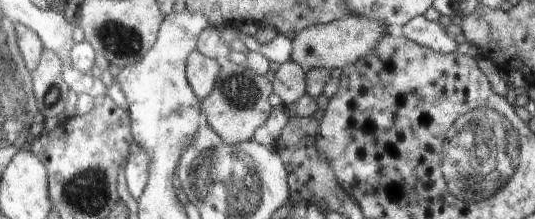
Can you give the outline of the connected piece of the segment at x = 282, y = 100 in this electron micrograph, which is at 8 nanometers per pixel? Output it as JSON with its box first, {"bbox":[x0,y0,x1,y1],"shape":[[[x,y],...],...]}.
{"bbox":[272,60,306,109],"shape":[[[292,60],[281,64],[272,82],[274,96],[279,104],[288,109],[306,94],[304,73]]]}

